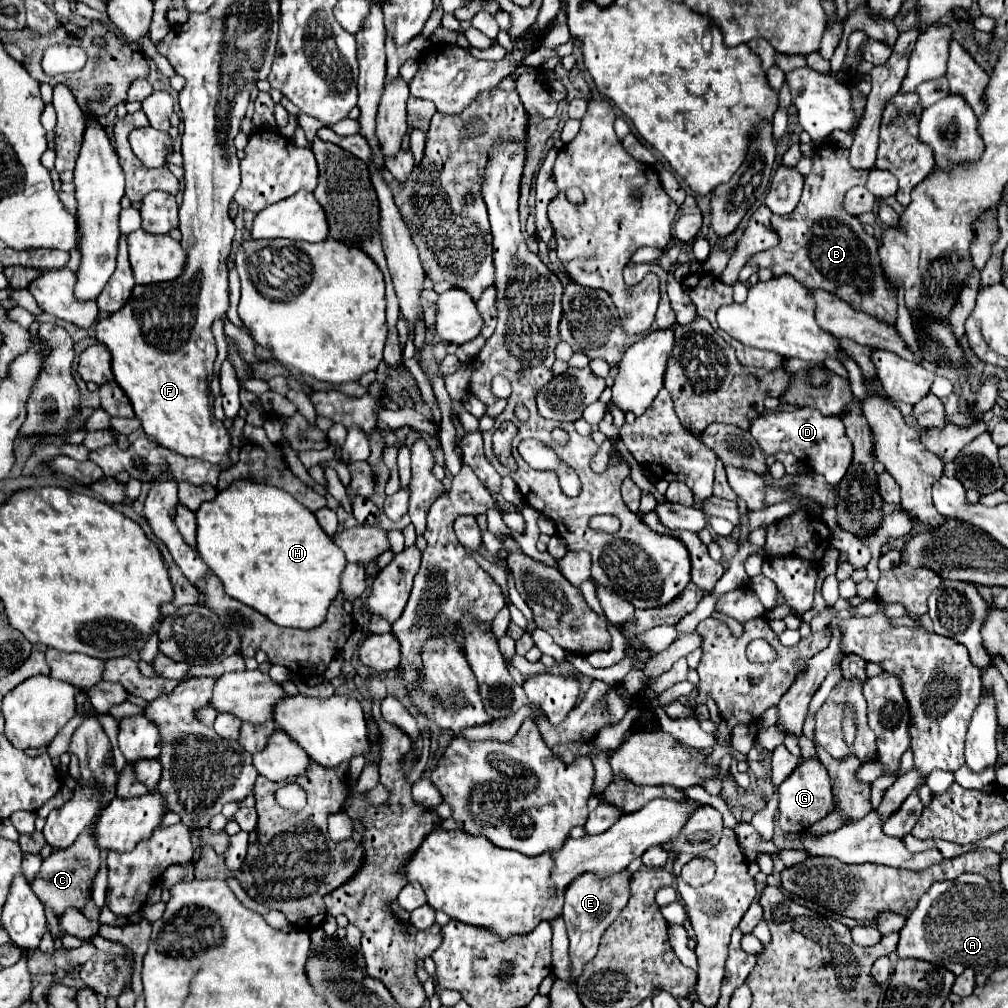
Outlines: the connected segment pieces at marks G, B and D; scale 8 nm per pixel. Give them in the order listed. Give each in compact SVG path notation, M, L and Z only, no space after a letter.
M802 758L794 772L780 784L780 818L778 824L784 832L802 832L832 812L832 788L826 768L816 758Z
M824 144L816 150L812 158L814 166L804 180L804 192L796 210L786 216L772 214L772 226L780 244L752 254L746 264L770 268L774 276L790 274L798 282L804 282L804 286L828 290L854 306L854 310L874 314L874 318L894 326L898 310L896 292L884 280L878 260L878 240L868 236L862 224L842 208L844 194L852 186L866 184L870 170L854 170L848 162L848 150L832 146Z
M814 408L776 410L772 414L758 416L750 424L750 434L756 438L766 456L776 456L778 452L792 452L798 460L812 466L814 472L822 474L832 486L838 486L852 462L852 444L846 438L842 420L838 416L822 416Z

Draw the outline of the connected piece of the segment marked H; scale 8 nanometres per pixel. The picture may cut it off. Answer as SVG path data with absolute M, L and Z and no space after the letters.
M234 480L228 488L220 490L216 494L214 500L210 502L202 502L202 506L198 508L196 512L196 520L198 520L198 530L196 530L196 550L198 554L202 556L202 560L208 564L208 568L222 580L224 584L224 590L228 596L240 600L242 604L258 610L260 614L264 614L266 618L270 618L274 624L278 626L286 626L286 628L300 628L300 630L310 630L318 624L322 624L324 616L326 616L326 610L330 606L330 602L336 598L336 594L340 592L340 574L346 566L346 558L342 554L342 550L338 546L334 546L332 538L320 530L320 524L316 522L314 514L302 506L296 498L292 498L288 492L284 490L278 490L274 486L266 486L264 482L250 482L250 480Z

